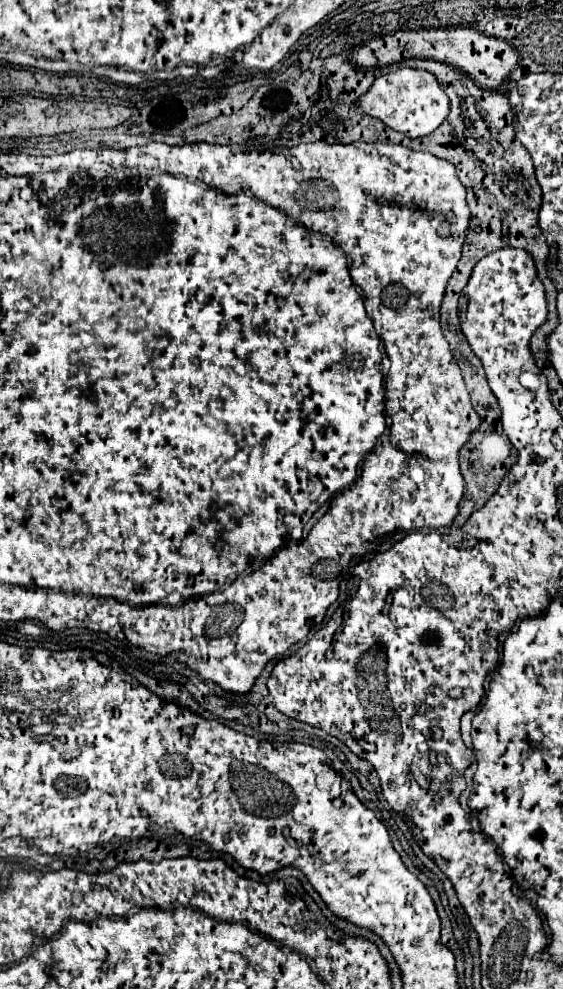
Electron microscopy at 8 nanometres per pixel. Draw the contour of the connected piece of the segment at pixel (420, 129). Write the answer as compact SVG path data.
M401 68L379 76L369 92L359 98L359 108L369 116L379 118L385 126L405 134L407 138L423 138L437 130L447 118L449 98L441 90L433 74L415 68Z

